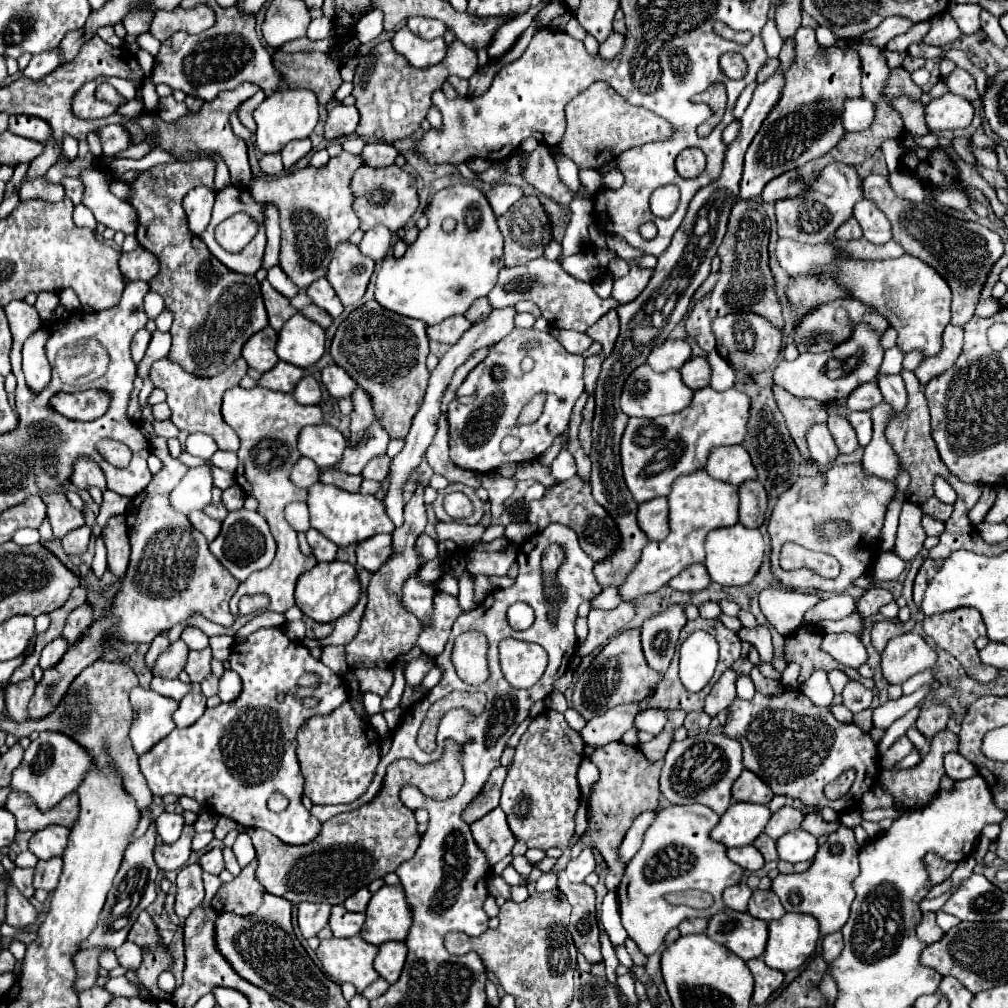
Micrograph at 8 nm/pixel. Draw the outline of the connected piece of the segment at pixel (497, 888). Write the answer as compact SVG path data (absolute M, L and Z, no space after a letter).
M491 875L488 878L487 888L490 895L499 895L506 900L510 900L510 885L508 885L501 875Z

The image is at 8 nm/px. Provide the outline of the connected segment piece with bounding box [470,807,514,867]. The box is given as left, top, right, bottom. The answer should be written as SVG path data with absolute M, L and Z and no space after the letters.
M500 807L490 811L482 819L478 819L476 823L472 823L470 829L472 829L474 841L484 851L490 867L496 865L498 861L502 861L510 853L510 849L514 847L514 837L508 829L506 815Z

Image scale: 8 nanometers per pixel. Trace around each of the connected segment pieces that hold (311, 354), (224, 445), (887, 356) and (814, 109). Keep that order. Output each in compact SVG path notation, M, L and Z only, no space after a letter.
M296 313L278 331L276 355L286 363L306 369L324 355L324 341L324 329L302 313Z
M162 357L158 361L154 361L152 369L150 369L150 379L156 387L164 389L168 395L168 405L172 411L172 423L178 429L184 429L188 433L194 431L204 431L208 435L214 437L214 441L218 443L218 447L222 451L238 451L240 447L240 439L238 435L224 423L222 415L220 415L220 403L222 403L222 395L226 389L236 387L240 383L240 379L246 375L246 361L242 357L238 357L224 373L214 375L214 377L196 377L190 375L186 369L182 369L180 363L174 363L170 357Z
M892 347L892 349L888 349L886 353L884 353L884 361L882 361L882 367L880 367L880 373L878 373L878 377L880 375L894 375L894 373L900 373L900 369L902 369L902 353L896 349L896 347Z
M799 27L795 34L794 67L786 71L782 99L764 119L760 131L746 151L744 175L740 181L740 199L754 199L774 177L804 165L810 159L826 155L844 135L840 123L846 97L862 97L860 57L854 49L822 49L816 43L815 30Z

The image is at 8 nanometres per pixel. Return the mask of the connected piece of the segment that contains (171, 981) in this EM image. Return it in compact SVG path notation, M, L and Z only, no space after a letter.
M166 971L158 977L158 986L160 989L172 993L176 988L176 981L171 972Z

